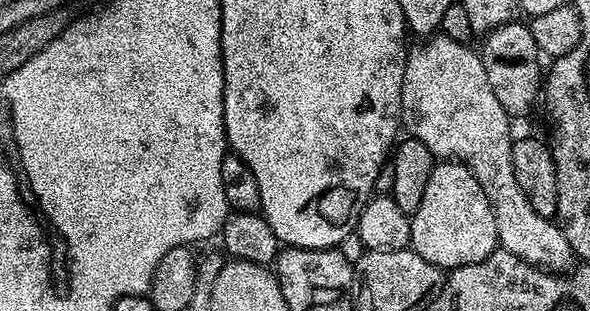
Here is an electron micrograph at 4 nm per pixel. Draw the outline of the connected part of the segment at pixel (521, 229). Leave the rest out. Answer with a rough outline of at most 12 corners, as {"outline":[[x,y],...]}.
{"outline":[[471,45],[409,53],[400,121],[478,180],[503,249],[574,255],[514,176],[513,123]]}

